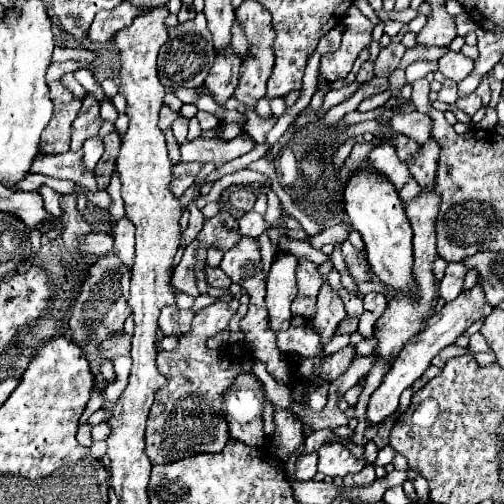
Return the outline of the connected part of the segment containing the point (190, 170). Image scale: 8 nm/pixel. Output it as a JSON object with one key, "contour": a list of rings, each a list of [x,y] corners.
{"contour":[[[179,162],[173,170],[173,194],[183,196],[183,192],[195,182],[195,176],[203,164],[201,162]]]}

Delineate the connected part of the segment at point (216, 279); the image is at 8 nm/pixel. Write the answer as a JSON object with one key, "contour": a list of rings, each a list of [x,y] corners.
{"contour":[[[205,264],[203,272],[205,272],[205,280],[209,282],[209,286],[229,286],[229,280],[227,280],[225,272],[219,266],[211,268],[209,264]]]}

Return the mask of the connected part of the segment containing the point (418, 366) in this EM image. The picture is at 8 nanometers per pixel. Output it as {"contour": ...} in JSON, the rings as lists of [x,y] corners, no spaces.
{"contour":[[[475,284],[471,290],[463,290],[461,296],[457,296],[455,300],[447,302],[439,312],[435,312],[431,318],[429,318],[429,324],[425,328],[425,332],[421,332],[421,336],[417,336],[417,340],[409,342],[401,354],[397,356],[397,360],[393,362],[393,368],[385,374],[381,386],[371,394],[371,400],[369,400],[369,406],[367,406],[367,418],[371,424],[377,424],[381,420],[385,420],[387,416],[391,416],[397,406],[399,406],[399,396],[405,388],[409,388],[417,378],[423,376],[423,372],[429,368],[433,356],[439,354],[441,348],[453,344],[457,340],[457,336],[461,336],[473,322],[485,318],[485,290],[481,284]]]}

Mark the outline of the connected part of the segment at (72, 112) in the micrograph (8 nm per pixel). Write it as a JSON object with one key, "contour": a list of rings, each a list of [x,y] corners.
{"contour":[[[59,80],[49,86],[49,94],[55,104],[55,112],[51,122],[41,134],[39,148],[49,154],[67,152],[71,142],[71,132],[73,132],[73,120],[81,110],[81,100],[75,98]]]}

